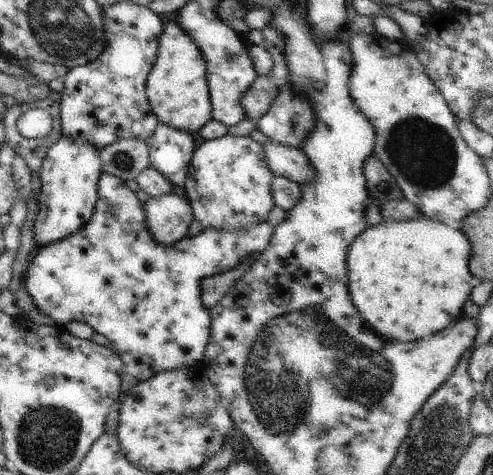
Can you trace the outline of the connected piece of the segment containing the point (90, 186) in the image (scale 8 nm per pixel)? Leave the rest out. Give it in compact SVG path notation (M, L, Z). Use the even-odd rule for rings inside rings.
M58 138L49 148L39 172L42 192L38 196L38 214L34 220L36 247L48 246L72 236L94 215L98 180L103 174L100 151L81 139Z

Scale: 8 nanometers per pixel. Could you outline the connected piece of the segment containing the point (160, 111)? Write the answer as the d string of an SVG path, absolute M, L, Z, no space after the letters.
M177 23L164 26L154 67L147 77L146 95L160 125L193 135L213 120L204 58Z

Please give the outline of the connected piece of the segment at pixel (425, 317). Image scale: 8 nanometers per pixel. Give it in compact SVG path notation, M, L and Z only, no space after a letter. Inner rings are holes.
M420 216L416 219L410 219L409 221L388 221L380 222L378 226L374 228L366 228L350 246L348 250L348 272L347 287L349 288L350 296L352 296L352 302L354 306L358 308L358 312L362 314L362 318L378 332L378 334L386 334L390 338L396 338L400 342L414 342L420 339L431 337L433 334L440 332L443 328L458 321L463 316L463 308L466 301L470 299L472 289L475 287L477 281L476 277L470 272L469 260L470 260L470 243L465 237L465 234L458 228L457 225L441 223L433 221L428 217Z

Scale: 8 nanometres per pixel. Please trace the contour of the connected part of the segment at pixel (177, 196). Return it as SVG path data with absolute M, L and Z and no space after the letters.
M176 189L159 198L150 198L144 206L146 226L162 246L178 244L188 235L188 228L195 220L186 196Z

